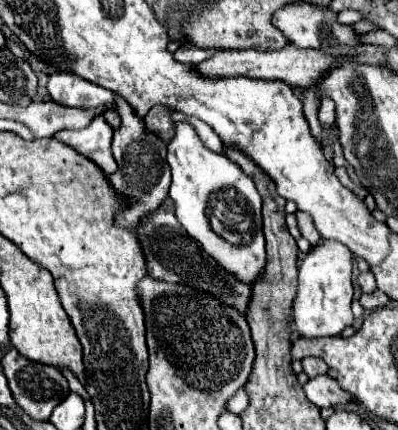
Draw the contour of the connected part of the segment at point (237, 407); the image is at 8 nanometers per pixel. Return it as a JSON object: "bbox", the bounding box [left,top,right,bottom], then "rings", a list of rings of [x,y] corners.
{"bbox":[228,388,248,414],"rings":[[[240,388],[232,398],[230,398],[230,402],[228,402],[228,410],[230,412],[236,412],[236,414],[242,414],[246,408],[248,408],[248,392],[246,392],[246,388]]]}

